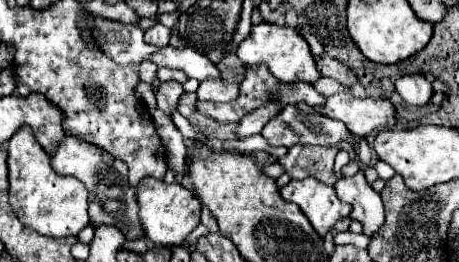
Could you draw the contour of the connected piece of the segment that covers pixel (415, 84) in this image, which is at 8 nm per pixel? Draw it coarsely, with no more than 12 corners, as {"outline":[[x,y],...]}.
{"outline":[[403,75],[395,89],[407,105],[427,105],[433,87],[423,75]]}

